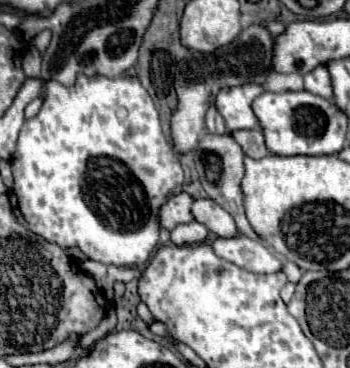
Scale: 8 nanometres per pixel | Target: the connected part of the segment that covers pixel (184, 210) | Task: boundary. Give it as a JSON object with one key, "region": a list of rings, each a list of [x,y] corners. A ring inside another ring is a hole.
{"region":[[[179,192],[175,196],[171,196],[159,212],[159,220],[161,226],[167,230],[173,230],[177,224],[185,224],[185,222],[193,222],[193,214],[191,214],[191,206],[193,206],[193,196],[187,192]]]}

